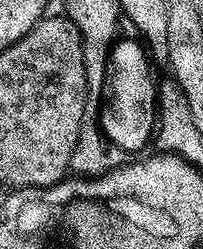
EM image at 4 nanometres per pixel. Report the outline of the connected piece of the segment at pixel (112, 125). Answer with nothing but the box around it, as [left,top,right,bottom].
[99,38,157,152]

